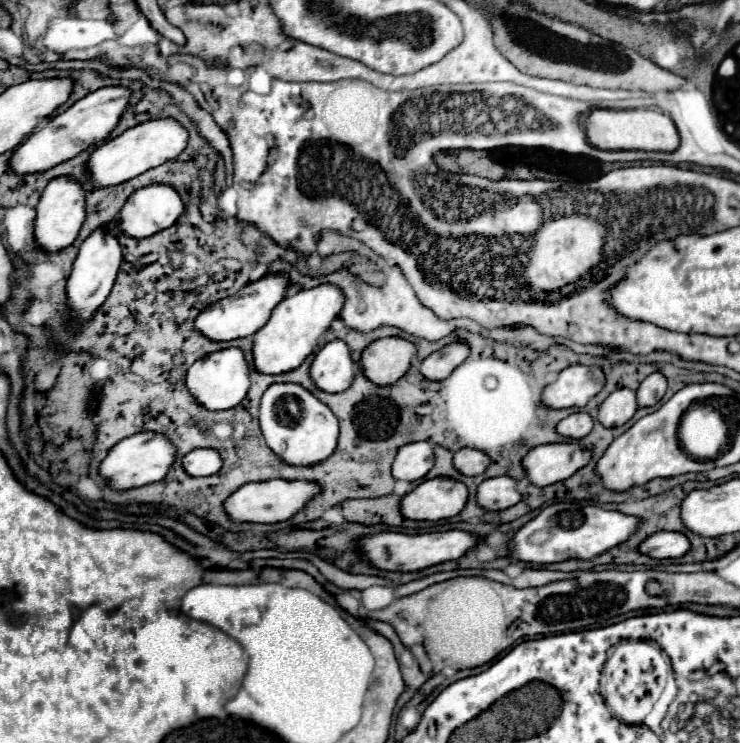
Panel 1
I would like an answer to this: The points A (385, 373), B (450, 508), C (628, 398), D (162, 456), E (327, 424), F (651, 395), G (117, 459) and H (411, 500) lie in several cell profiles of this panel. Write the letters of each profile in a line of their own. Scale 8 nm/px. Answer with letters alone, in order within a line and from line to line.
A
B H
C
D G
E
F

